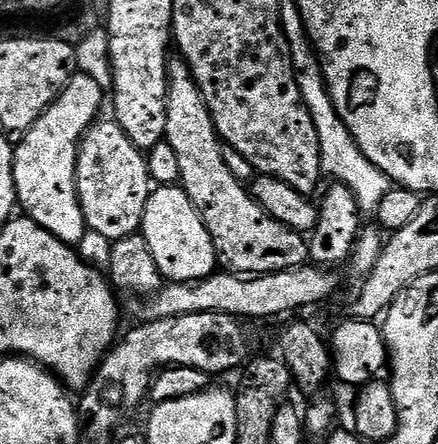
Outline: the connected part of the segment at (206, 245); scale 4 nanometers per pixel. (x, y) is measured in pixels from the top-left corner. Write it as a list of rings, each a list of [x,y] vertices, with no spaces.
[[[160,186],[146,202],[142,235],[154,254],[154,262],[165,281],[178,284],[195,284],[217,271],[216,247],[206,230],[194,202],[179,186]]]

